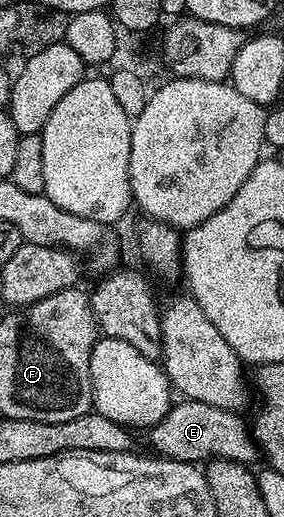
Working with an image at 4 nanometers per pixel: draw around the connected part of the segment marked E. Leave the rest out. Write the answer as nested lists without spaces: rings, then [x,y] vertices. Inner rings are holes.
[[[179,400],[158,424],[150,427],[151,446],[156,455],[172,458],[178,462],[206,463],[210,459],[227,459],[233,462],[251,464],[261,451],[253,437],[248,423],[239,419],[233,410],[213,408],[213,404]]]

